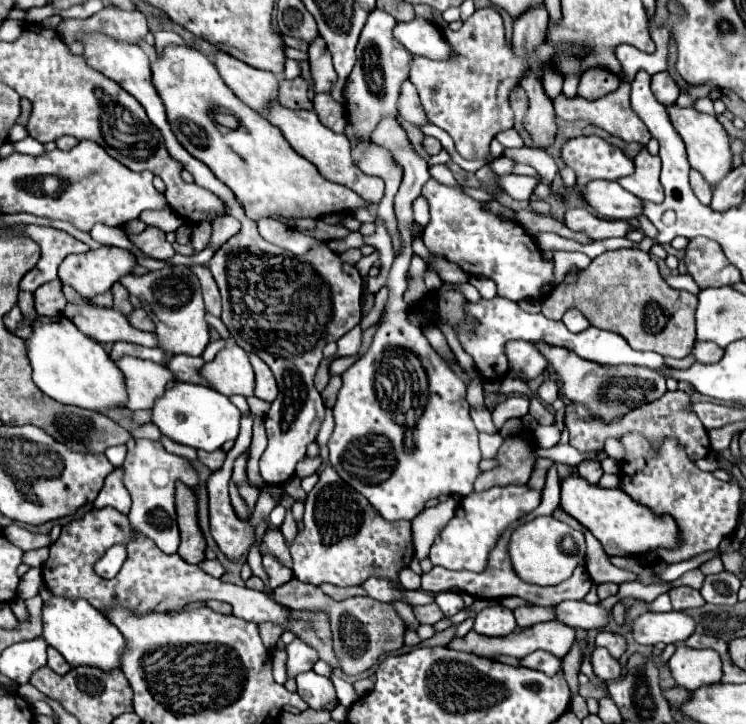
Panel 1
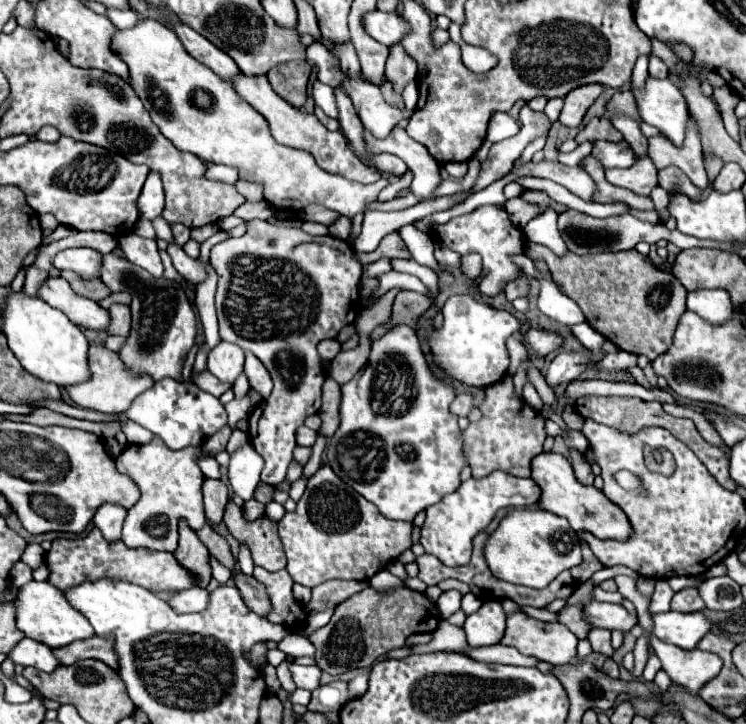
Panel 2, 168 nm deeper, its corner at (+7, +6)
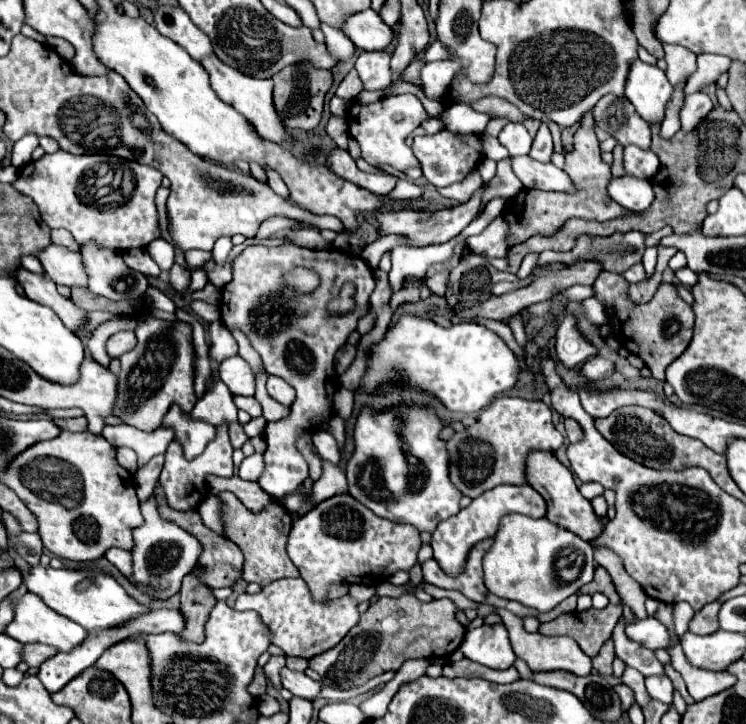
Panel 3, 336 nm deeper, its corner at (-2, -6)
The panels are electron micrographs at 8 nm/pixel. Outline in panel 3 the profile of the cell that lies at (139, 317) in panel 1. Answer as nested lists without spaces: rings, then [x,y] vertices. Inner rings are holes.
[[[117,332],[107,340],[107,354],[109,358],[119,358],[121,354],[133,350],[137,344],[137,338],[133,332]]]

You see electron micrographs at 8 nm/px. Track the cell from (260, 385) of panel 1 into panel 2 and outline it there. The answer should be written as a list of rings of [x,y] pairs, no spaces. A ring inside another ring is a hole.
[[[246,352],[246,366],[244,366],[244,372],[248,376],[248,382],[250,382],[250,388],[260,392],[262,398],[268,398],[270,392],[272,392],[272,380],[270,380],[270,374],[266,372],[266,368],[262,366],[262,362]]]

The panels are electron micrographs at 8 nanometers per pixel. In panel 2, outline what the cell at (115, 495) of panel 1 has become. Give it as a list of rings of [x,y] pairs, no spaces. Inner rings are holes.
[[[102,504],[98,508],[98,512],[94,514],[92,522],[94,526],[100,528],[100,532],[104,534],[106,540],[114,542],[120,538],[120,530],[122,530],[122,522],[126,518],[126,508],[120,504]]]

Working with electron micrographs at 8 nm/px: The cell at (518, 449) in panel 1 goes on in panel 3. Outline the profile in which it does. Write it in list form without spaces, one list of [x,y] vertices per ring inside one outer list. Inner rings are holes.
[[[497,398],[489,408],[481,410],[479,420],[473,426],[455,432],[451,440],[447,440],[449,478],[455,488],[469,498],[477,498],[499,484],[525,484],[527,454],[533,450],[555,452],[561,444],[563,436],[555,430],[551,410],[543,402]]]

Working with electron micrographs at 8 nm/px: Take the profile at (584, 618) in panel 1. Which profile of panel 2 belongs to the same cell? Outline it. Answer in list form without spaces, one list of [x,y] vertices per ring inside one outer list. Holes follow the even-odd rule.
[[[588,602],[582,608],[582,618],[596,628],[608,628],[608,630],[622,630],[628,632],[636,624],[636,616],[628,614],[624,606],[620,604],[608,604],[608,602]]]

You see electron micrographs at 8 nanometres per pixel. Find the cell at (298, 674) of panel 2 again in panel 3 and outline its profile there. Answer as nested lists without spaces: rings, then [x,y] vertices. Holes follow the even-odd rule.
[[[289,668],[281,670],[281,686],[299,698],[315,698],[321,690],[319,682],[307,678],[303,672],[293,672]]]

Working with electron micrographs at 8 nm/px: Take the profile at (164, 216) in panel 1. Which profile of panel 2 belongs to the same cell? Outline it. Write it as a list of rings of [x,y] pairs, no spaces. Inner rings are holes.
[[[162,216],[154,218],[154,220],[152,220],[152,226],[154,226],[154,230],[156,230],[156,238],[162,238],[162,240],[166,240],[166,242],[172,242],[170,226],[168,226],[168,222],[166,222]]]

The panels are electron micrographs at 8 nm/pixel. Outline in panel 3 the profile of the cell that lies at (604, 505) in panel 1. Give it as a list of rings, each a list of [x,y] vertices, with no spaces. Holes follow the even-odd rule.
[[[531,452],[527,456],[527,484],[535,488],[547,502],[547,520],[553,524],[583,536],[583,540],[595,540],[605,528],[607,520],[599,520],[591,508],[591,502],[585,500],[573,480],[573,474],[551,454],[551,452]]]

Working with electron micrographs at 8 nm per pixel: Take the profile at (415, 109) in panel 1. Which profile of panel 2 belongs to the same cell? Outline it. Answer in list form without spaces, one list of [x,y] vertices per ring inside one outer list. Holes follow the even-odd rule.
[[[400,44],[390,46],[390,56],[386,62],[386,78],[396,94],[402,94],[406,84],[416,80],[416,64],[414,60],[410,60],[410,56],[406,56]]]

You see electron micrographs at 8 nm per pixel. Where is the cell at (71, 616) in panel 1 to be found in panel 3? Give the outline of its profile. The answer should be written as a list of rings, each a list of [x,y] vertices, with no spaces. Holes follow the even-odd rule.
[[[31,592],[23,594],[15,606],[13,606],[15,618],[11,624],[7,624],[3,628],[3,634],[15,638],[21,644],[29,644],[29,642],[41,642],[41,644],[49,644],[59,648],[61,652],[69,652],[71,648],[75,648],[75,644],[81,644],[87,638],[87,630],[79,624],[75,624],[73,620],[67,620],[65,616],[59,616],[55,610],[47,608],[43,604],[43,600],[39,600],[39,596],[31,596]]]

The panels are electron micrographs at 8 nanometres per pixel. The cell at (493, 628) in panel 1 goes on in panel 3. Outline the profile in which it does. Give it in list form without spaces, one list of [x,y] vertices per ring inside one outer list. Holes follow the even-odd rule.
[[[483,624],[481,628],[469,630],[461,644],[461,652],[465,654],[465,658],[495,670],[511,668],[515,662],[507,628],[503,624],[495,624],[495,626]]]

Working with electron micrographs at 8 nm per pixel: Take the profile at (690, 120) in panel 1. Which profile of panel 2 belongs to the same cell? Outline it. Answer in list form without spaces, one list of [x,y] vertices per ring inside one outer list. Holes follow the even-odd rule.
[[[648,78],[642,92],[634,92],[640,116],[644,122],[656,126],[672,144],[682,146],[690,122],[690,110],[684,94],[666,78]]]

